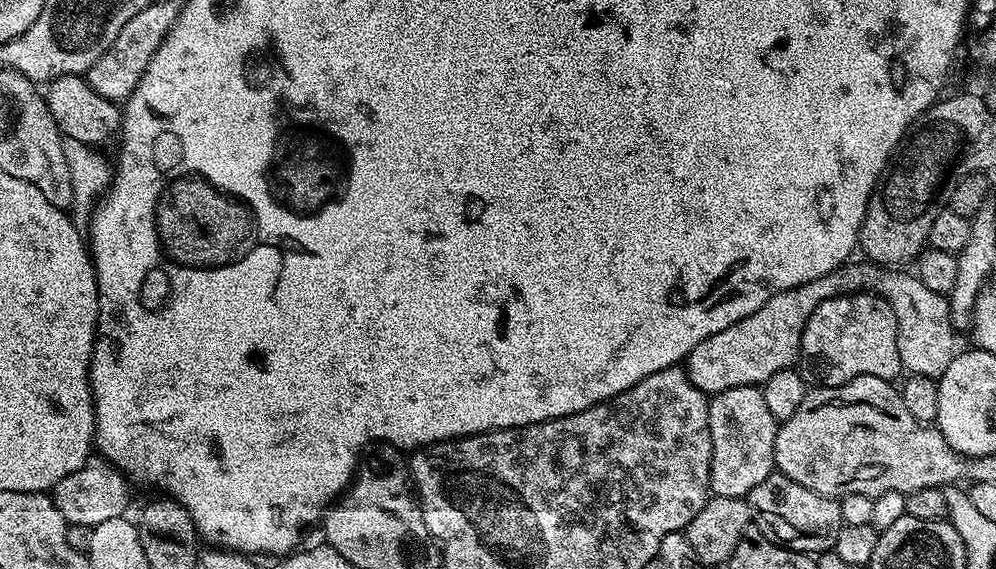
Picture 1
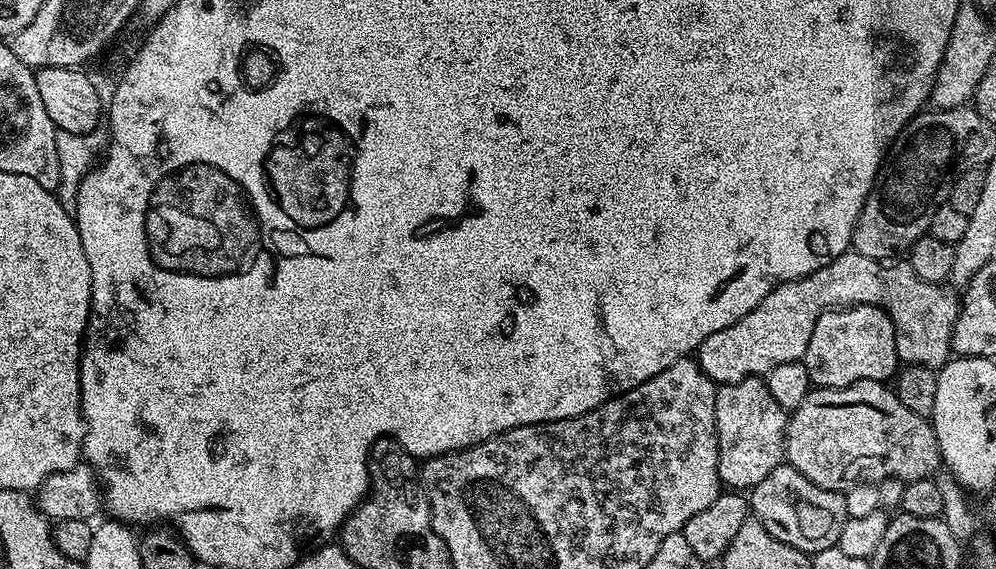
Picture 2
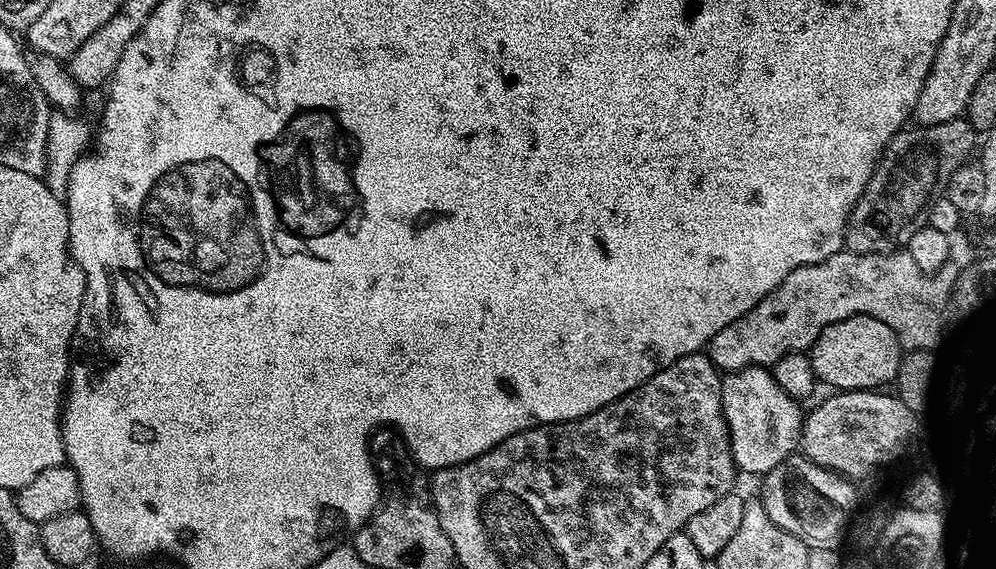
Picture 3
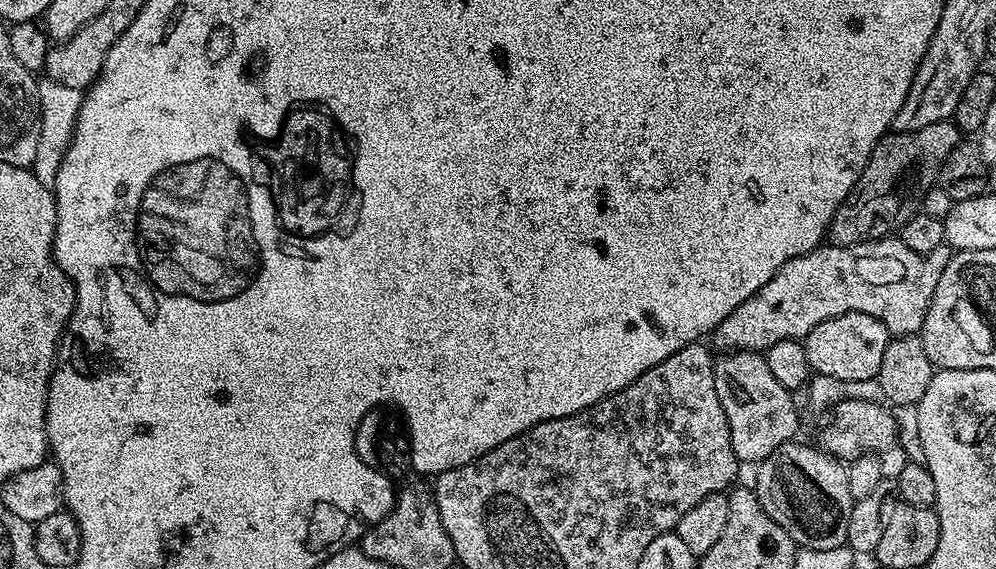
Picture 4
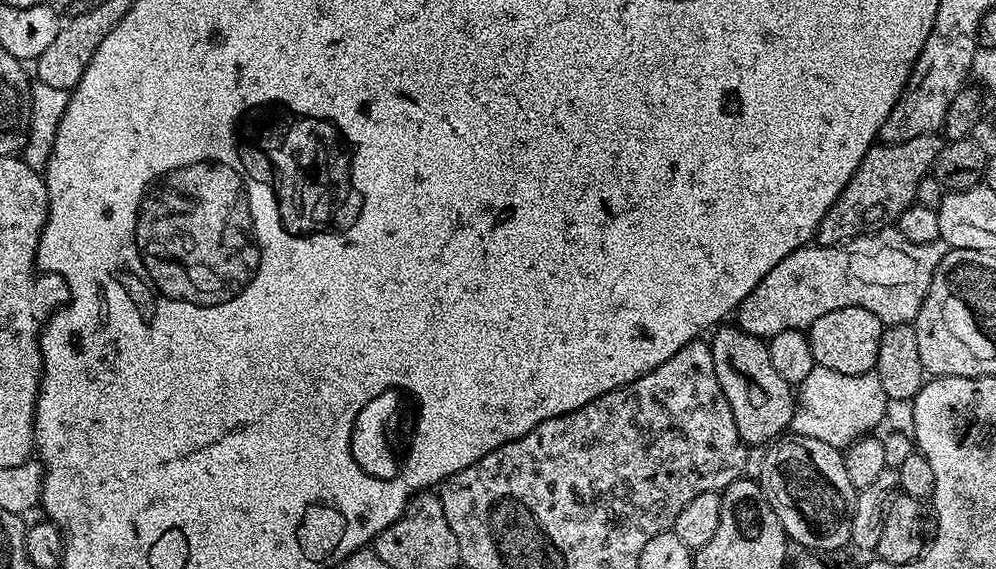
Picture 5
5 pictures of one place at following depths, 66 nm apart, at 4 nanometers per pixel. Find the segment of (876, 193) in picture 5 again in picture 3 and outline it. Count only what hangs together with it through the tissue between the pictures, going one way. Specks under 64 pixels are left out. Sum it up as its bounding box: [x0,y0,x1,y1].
[844,118,977,254]

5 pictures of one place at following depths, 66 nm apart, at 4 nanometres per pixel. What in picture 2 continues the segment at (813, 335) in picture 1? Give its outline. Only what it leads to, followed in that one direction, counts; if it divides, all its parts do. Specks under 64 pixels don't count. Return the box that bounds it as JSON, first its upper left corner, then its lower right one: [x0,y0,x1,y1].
[802,304,898,388]

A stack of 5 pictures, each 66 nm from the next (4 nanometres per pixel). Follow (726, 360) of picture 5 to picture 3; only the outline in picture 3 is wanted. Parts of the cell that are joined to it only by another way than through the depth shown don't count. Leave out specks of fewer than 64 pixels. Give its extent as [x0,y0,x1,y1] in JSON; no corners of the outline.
[720,367,802,473]

